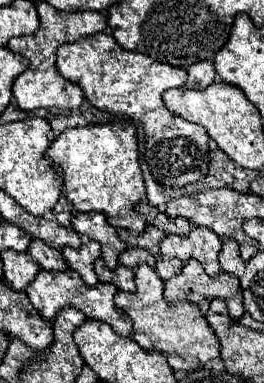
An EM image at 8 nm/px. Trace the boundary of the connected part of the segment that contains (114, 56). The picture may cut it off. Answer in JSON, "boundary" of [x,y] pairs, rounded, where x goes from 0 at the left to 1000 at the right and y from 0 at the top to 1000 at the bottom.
{"boundary":[[[371,84],[348,94],[318,94],[295,99],[295,110],[258,110],[235,115],[220,125],[220,188],[258,204],[265,214],[288,214],[326,256],[348,266],[348,277],[424,292],[424,298],[455,298],[470,308],[485,308],[508,324],[530,324],[553,345],[553,423],[561,439],[583,460],[583,475],[545,470],[553,475],[553,507],[561,507],[561,527],[576,527],[591,543],[621,543],[629,522],[652,517],[682,517],[705,507],[705,480],[720,475],[750,475],[780,460],[788,449],[788,345],[735,319],[712,319],[652,292],[629,287],[621,266],[614,266],[614,245],[636,230],[682,230],[705,219],[705,183],[652,172],[652,167],[621,167],[621,162],[591,162],[553,141],[530,136],[500,136],[500,131],[470,131],[432,94],[402,89],[402,84]]]}

